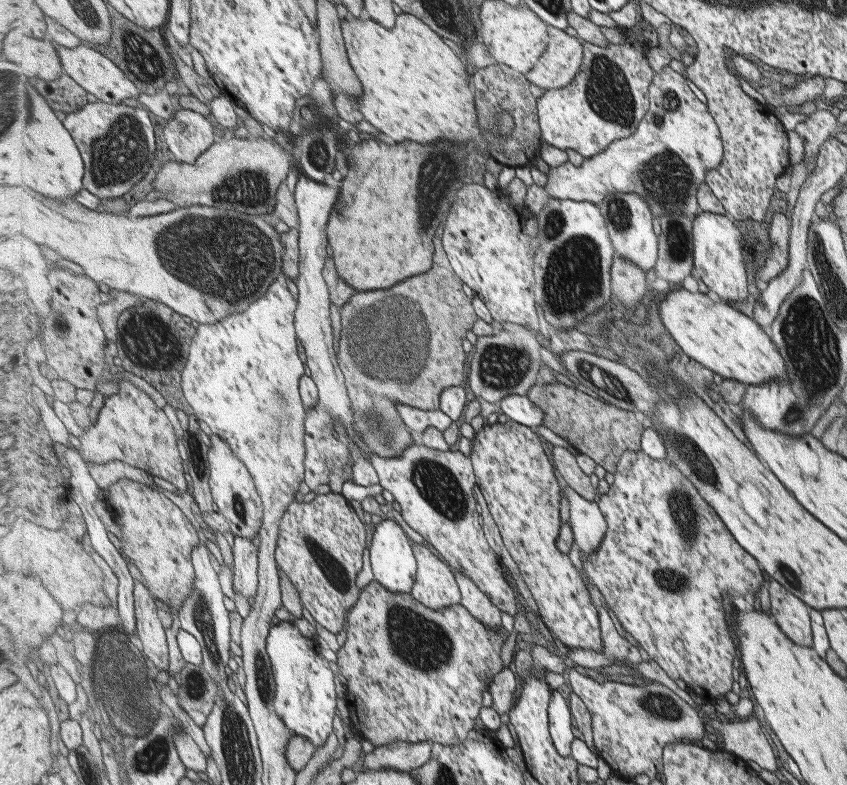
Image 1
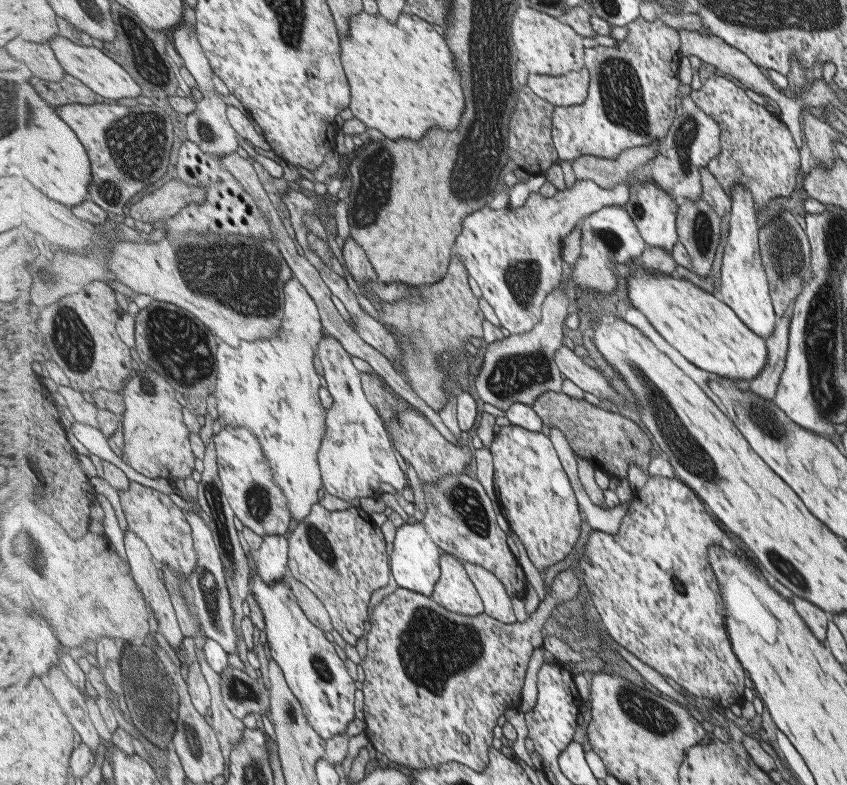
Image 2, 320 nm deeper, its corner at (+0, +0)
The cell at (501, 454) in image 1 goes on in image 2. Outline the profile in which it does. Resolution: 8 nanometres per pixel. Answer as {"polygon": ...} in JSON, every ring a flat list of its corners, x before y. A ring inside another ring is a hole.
{"polygon":[[513,424,500,427,490,446,502,513,525,546,528,558,540,571,563,562,579,542,583,528,580,502,555,447,550,435]]}

